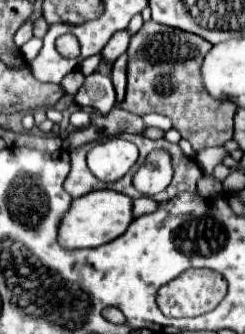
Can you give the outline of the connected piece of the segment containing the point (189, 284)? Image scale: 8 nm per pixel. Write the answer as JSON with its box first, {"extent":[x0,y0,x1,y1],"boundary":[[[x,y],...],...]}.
{"extent":[157,269,227,317],"boundary":[[[187,269],[157,291],[157,305],[167,317],[209,313],[227,293],[227,281],[211,269]]]}

